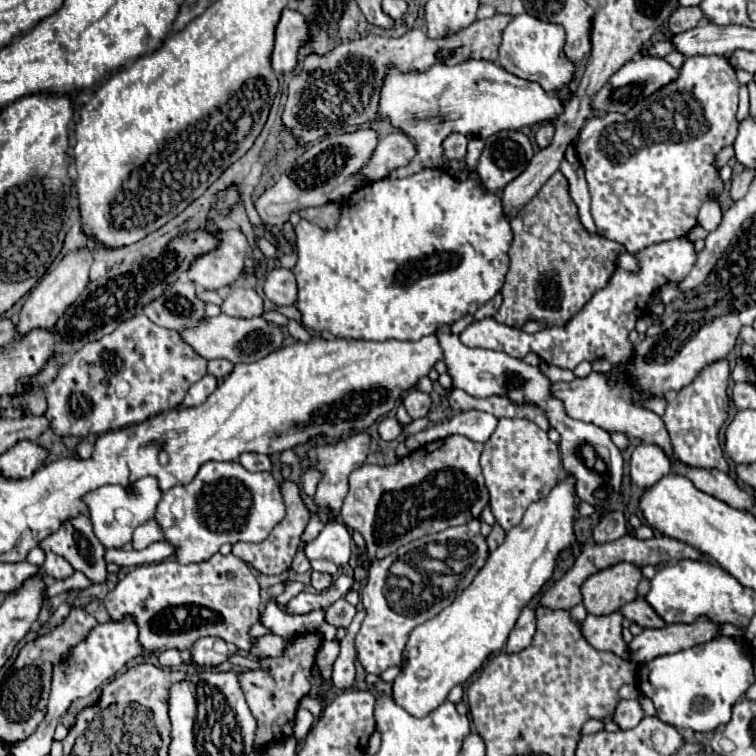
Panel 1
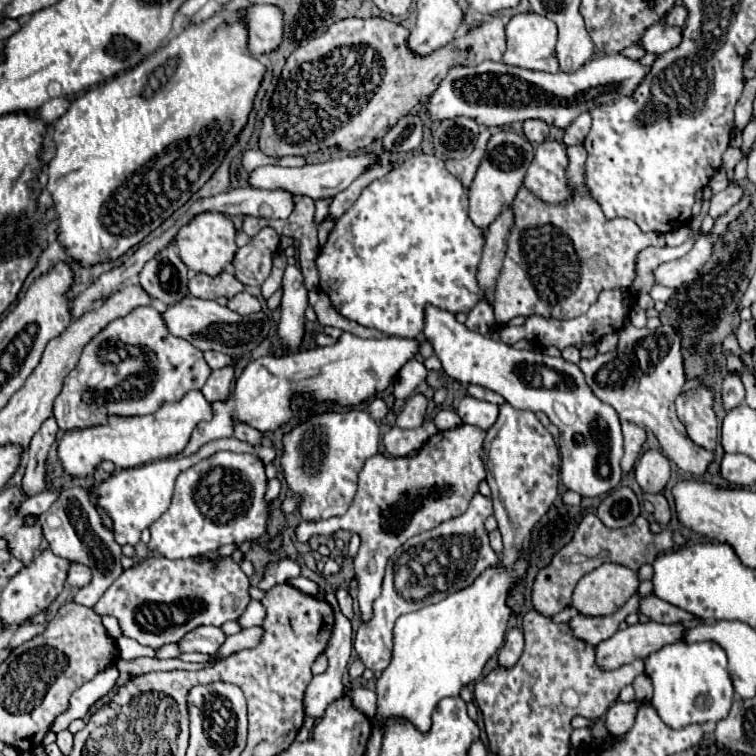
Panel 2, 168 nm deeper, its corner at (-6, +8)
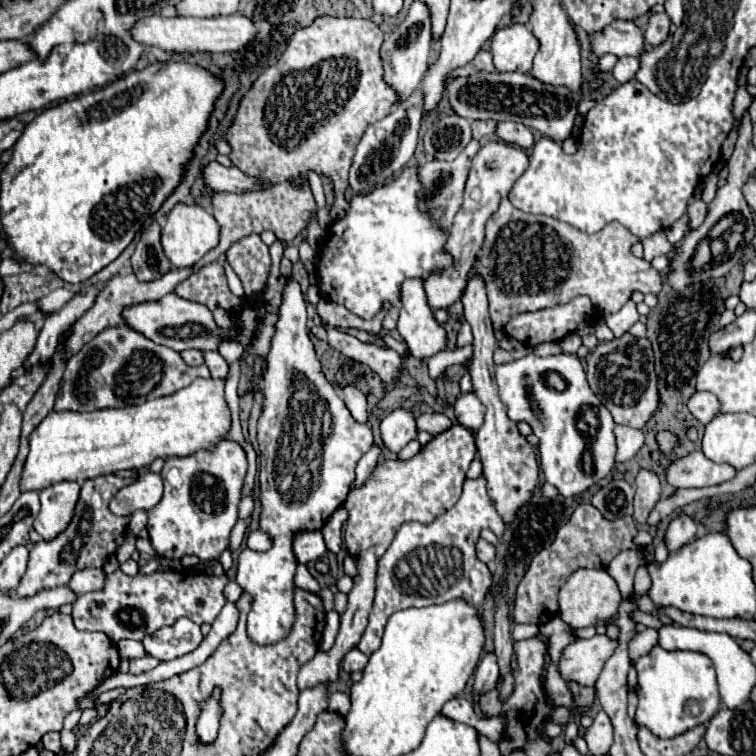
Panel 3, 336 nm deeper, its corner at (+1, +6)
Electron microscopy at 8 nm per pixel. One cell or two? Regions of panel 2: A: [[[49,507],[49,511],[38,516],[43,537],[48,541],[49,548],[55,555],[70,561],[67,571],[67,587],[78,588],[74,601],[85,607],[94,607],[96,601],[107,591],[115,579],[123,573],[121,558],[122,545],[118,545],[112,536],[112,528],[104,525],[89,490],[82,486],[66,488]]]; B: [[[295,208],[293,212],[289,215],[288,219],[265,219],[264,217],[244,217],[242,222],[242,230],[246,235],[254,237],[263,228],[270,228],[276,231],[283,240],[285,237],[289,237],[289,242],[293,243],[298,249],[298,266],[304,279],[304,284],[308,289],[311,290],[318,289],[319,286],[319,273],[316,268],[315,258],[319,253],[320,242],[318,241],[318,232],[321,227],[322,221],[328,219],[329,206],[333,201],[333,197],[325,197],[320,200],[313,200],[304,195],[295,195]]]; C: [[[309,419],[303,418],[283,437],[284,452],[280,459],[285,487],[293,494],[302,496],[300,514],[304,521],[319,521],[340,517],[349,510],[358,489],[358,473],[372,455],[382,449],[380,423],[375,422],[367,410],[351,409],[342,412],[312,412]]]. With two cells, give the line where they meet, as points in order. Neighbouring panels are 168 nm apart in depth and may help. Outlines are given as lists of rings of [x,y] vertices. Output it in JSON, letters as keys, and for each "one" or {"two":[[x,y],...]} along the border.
{"A":{"two":[[70,562],[76,561],[84,564],[91,573],[89,582],[78,588]]},"B":{"two":[[314,200],[313,217],[321,222]]},"C":"one"}

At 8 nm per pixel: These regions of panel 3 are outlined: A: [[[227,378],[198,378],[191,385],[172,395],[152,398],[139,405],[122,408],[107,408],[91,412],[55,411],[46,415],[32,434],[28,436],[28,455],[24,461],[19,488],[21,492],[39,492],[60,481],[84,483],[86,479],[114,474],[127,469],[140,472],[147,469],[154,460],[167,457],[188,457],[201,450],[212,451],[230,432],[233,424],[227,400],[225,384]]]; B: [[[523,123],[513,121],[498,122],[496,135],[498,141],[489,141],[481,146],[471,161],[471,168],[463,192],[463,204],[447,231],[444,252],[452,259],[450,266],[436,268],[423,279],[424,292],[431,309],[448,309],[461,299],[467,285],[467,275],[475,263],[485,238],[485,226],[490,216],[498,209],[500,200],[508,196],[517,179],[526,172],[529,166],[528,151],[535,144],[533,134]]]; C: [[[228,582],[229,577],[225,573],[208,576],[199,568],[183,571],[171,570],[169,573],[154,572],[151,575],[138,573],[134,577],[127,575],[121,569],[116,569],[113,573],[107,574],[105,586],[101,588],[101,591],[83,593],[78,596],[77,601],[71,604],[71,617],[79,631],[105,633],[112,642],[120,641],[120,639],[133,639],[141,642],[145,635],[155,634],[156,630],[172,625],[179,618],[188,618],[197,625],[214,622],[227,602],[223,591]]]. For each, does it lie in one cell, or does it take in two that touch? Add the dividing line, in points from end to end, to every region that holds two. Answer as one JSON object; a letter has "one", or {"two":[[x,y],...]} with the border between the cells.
{"A":"one","B":{"two":[[498,140],[501,139],[509,144],[522,147],[527,151]]},"C":"one"}

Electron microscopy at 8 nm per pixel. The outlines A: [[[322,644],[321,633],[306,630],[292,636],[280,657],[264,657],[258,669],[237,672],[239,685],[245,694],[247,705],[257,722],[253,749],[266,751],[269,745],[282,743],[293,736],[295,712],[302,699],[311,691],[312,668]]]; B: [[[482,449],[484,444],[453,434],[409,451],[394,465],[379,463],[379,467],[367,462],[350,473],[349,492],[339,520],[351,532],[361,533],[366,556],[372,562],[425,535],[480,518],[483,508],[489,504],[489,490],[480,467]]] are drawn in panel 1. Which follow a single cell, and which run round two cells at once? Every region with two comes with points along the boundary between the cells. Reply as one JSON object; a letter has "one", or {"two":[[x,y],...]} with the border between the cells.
{"A":"one","B":"one"}

